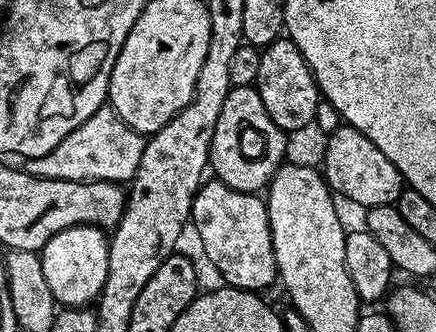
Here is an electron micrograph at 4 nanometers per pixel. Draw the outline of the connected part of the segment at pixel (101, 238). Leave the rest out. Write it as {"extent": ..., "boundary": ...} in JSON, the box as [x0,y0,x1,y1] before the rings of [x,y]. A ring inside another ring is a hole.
{"extent":[40,225,109,308],"boundary":[[[76,225],[59,232],[40,252],[44,277],[57,304],[81,308],[95,302],[109,269],[109,238],[105,230],[92,225]]]}

